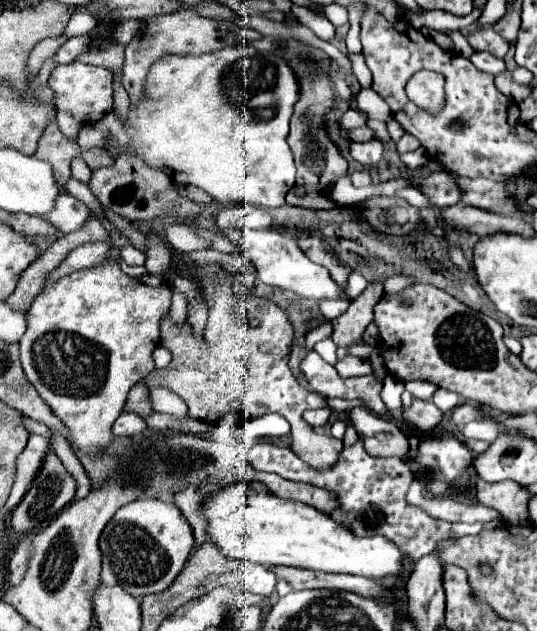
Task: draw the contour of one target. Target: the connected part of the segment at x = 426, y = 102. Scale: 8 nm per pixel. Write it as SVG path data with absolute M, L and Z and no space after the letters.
M421 70L406 84L408 98L431 114L439 114L445 105L445 79L433 71Z

